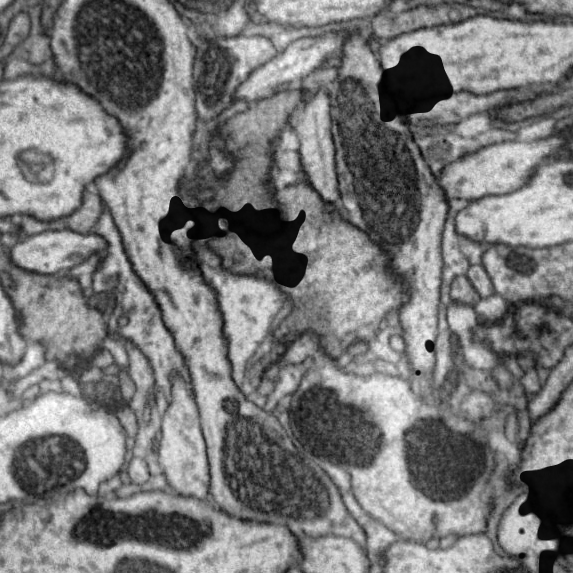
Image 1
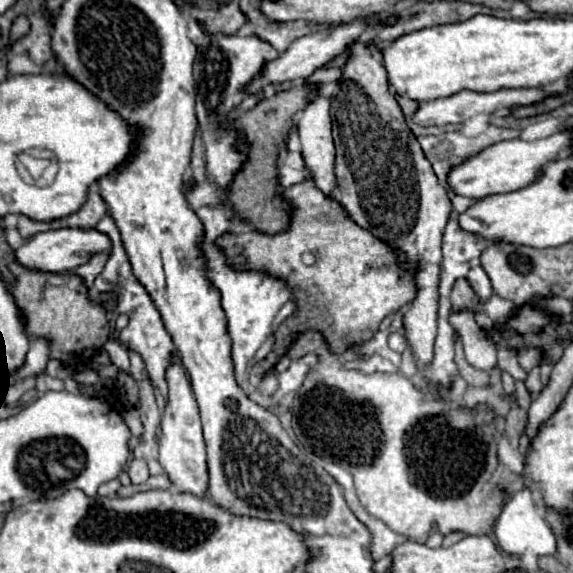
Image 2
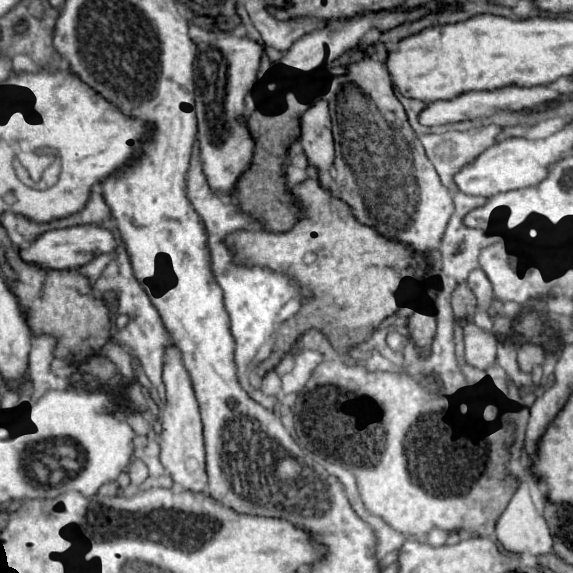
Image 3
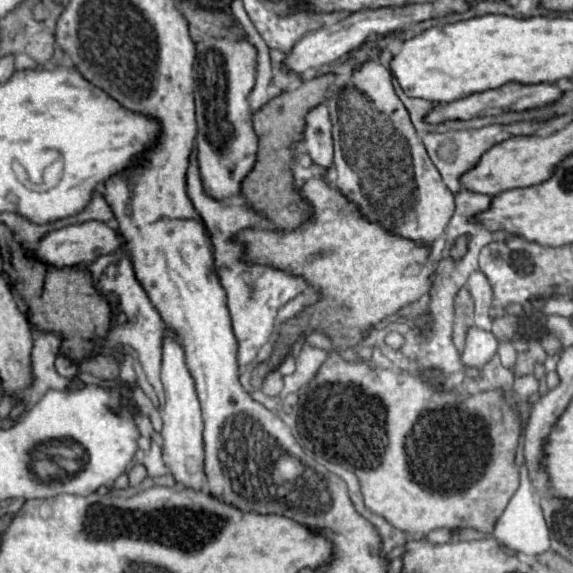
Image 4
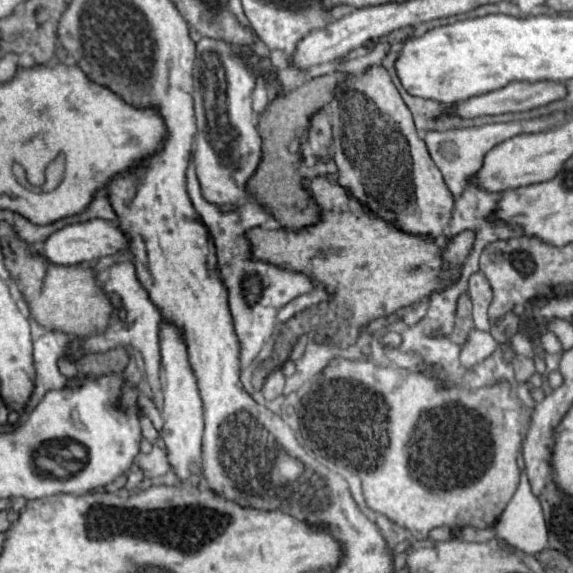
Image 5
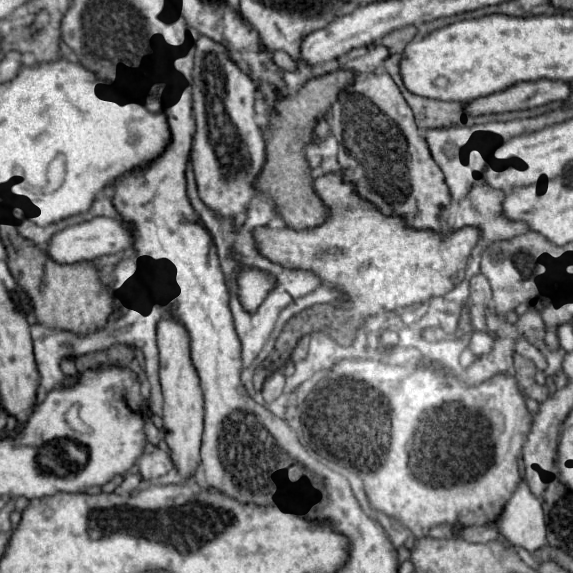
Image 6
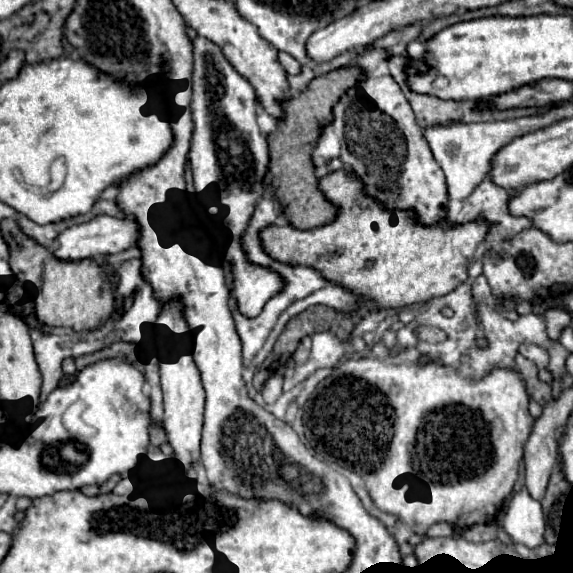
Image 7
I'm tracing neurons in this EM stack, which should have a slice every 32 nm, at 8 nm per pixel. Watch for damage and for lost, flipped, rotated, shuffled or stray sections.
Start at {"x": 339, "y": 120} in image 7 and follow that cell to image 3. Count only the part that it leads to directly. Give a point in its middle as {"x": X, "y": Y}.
{"x": 385, "y": 177}

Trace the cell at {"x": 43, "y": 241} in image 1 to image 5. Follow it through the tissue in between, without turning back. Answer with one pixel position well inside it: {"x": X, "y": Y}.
{"x": 84, "y": 243}

